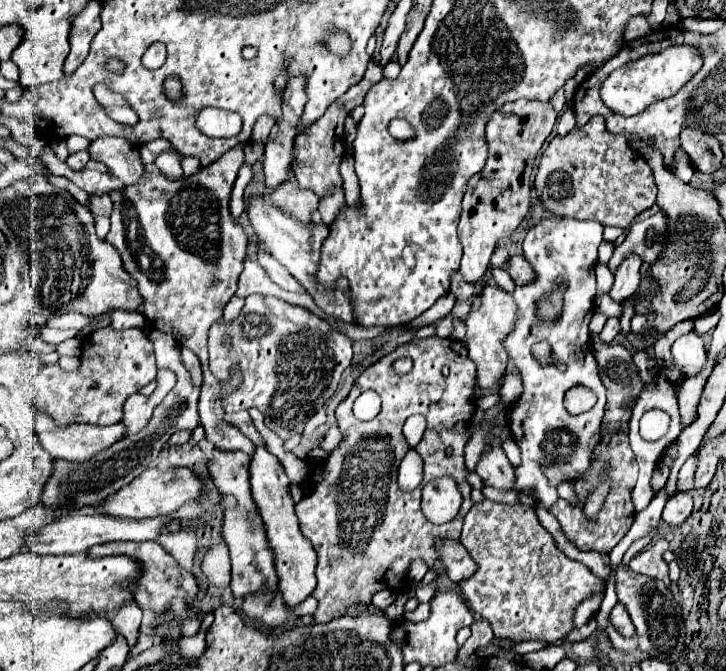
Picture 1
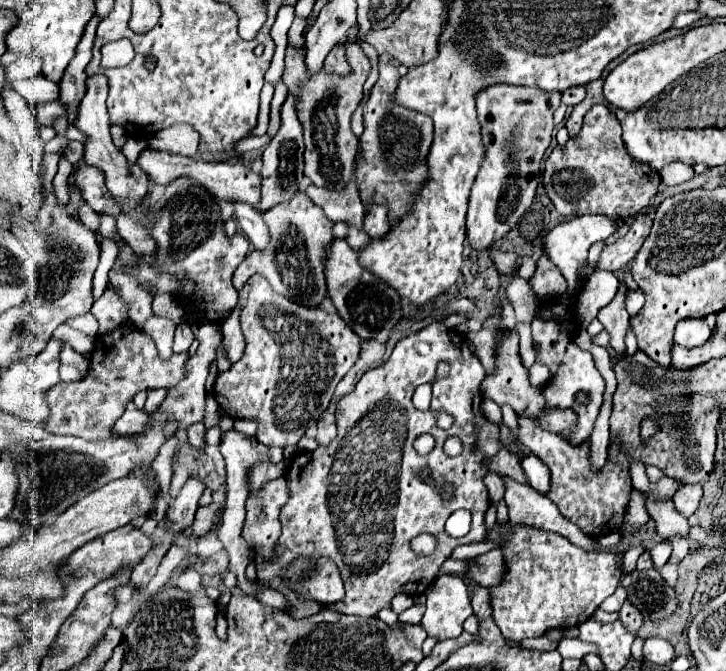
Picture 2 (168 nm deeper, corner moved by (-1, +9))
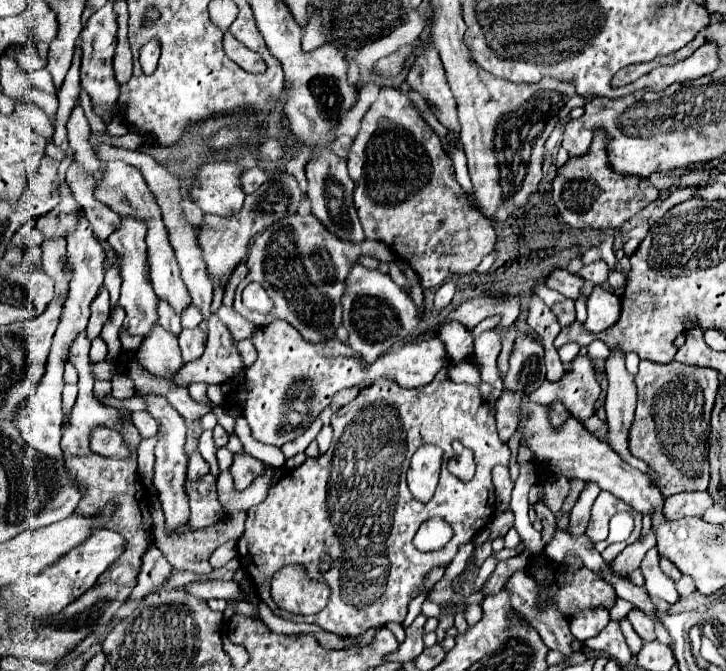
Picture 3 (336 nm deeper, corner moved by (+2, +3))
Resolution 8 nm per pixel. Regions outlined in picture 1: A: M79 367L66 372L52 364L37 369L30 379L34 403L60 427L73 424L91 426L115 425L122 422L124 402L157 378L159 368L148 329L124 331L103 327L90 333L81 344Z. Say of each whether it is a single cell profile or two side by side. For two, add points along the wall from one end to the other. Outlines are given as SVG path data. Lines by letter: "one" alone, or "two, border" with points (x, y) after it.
A: one

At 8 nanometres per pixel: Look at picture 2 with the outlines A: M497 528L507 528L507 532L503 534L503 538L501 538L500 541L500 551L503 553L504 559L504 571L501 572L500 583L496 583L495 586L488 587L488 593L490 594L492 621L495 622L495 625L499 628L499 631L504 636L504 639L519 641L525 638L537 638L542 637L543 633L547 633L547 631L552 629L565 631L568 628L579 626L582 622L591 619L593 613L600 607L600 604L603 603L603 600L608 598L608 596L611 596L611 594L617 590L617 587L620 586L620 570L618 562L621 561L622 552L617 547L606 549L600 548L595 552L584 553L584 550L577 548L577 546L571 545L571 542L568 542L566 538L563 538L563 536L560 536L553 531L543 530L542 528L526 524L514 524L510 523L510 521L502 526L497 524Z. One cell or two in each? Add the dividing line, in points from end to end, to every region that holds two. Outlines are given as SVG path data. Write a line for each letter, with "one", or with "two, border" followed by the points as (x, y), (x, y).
A: one

